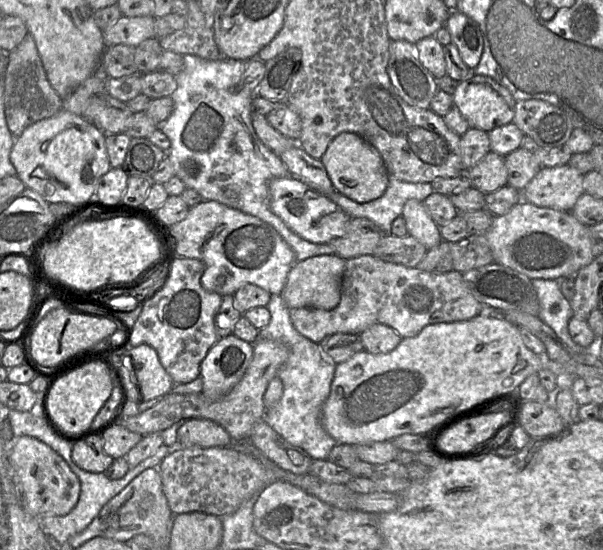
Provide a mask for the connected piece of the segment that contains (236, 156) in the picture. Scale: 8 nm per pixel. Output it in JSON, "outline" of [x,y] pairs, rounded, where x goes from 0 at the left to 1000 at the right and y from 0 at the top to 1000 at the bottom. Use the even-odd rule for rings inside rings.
{"outline":[[[325,100],[303,102],[303,125],[290,136],[294,162],[282,173],[289,198],[280,215],[264,235],[280,251],[282,269],[277,276],[290,320],[327,347],[337,364],[355,364],[408,389],[428,395],[458,416],[484,451],[491,476],[509,469],[556,462],[546,444],[526,444],[509,438],[488,424],[453,387],[448,376],[446,335],[454,324],[483,320],[464,284],[448,273],[428,249],[418,227],[418,178],[423,169],[406,158],[403,135],[411,111],[370,105],[348,111]]]}

